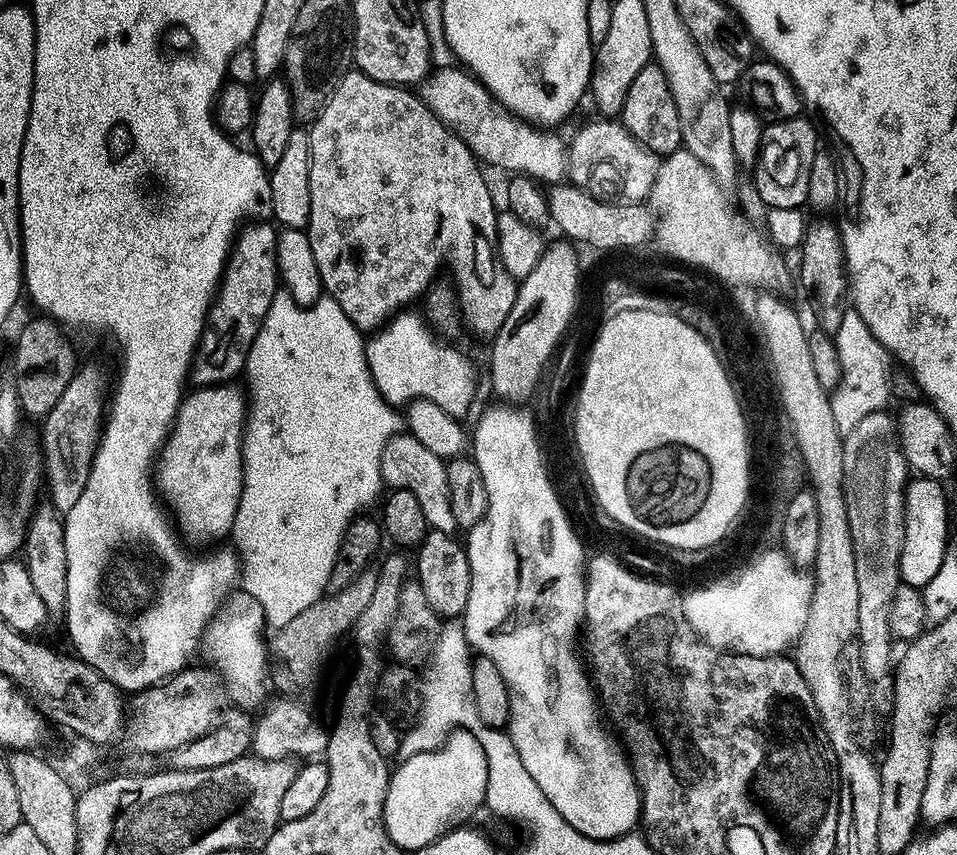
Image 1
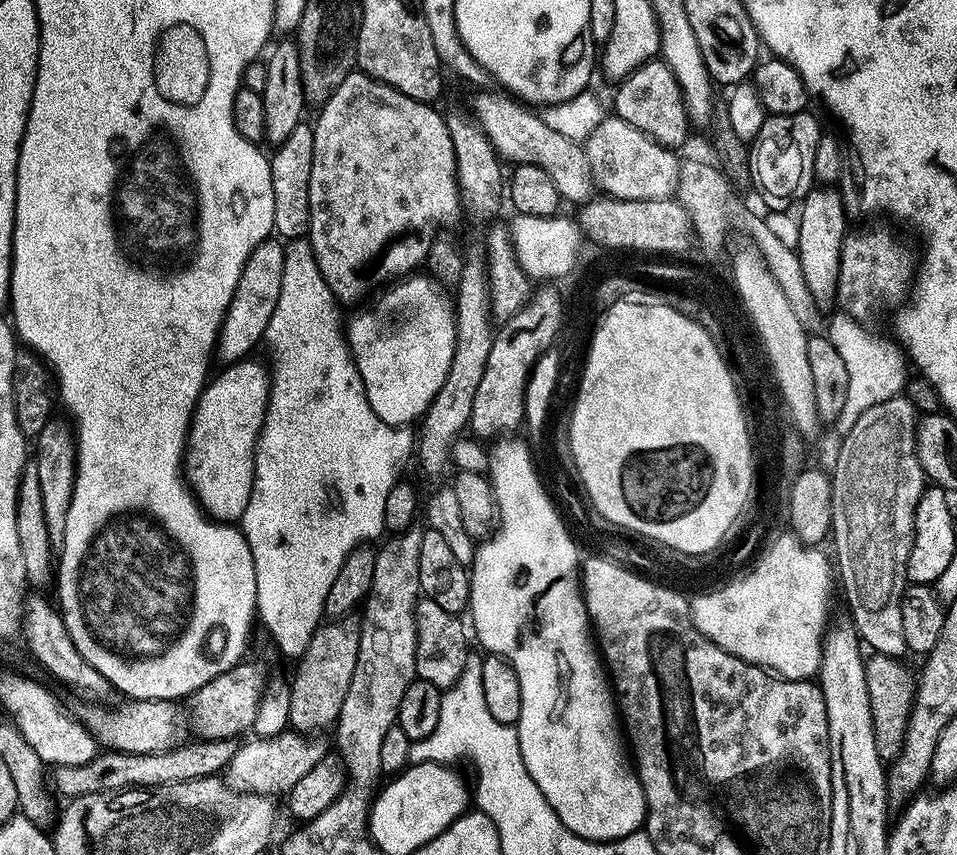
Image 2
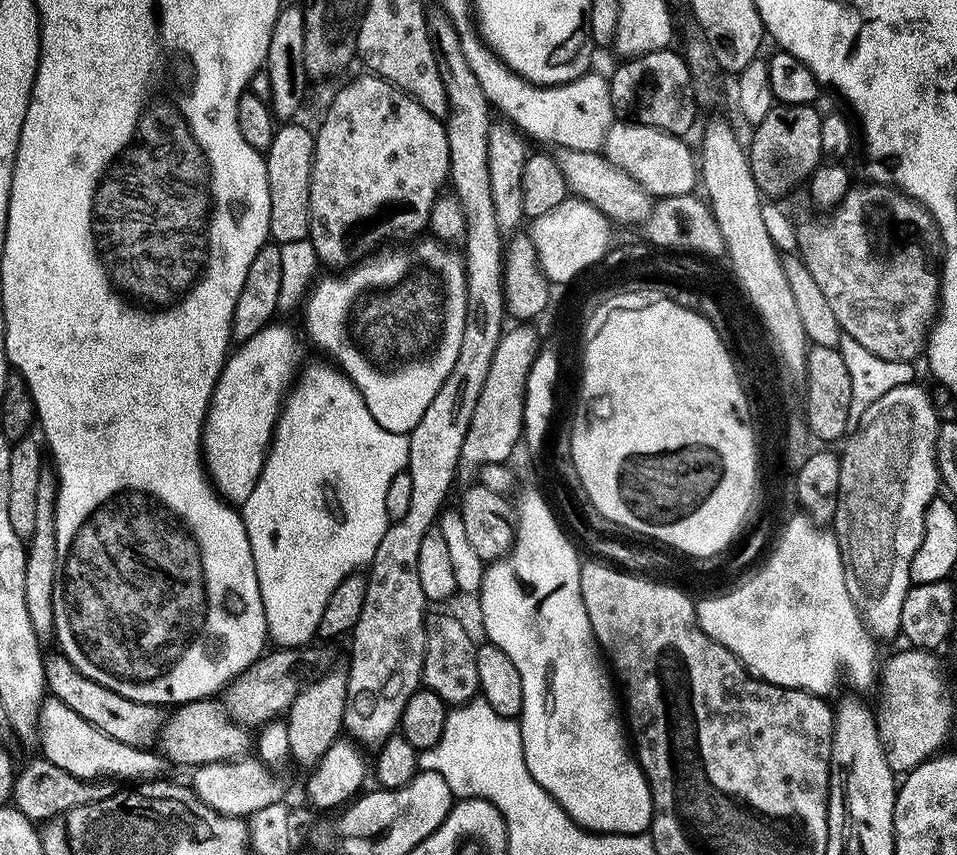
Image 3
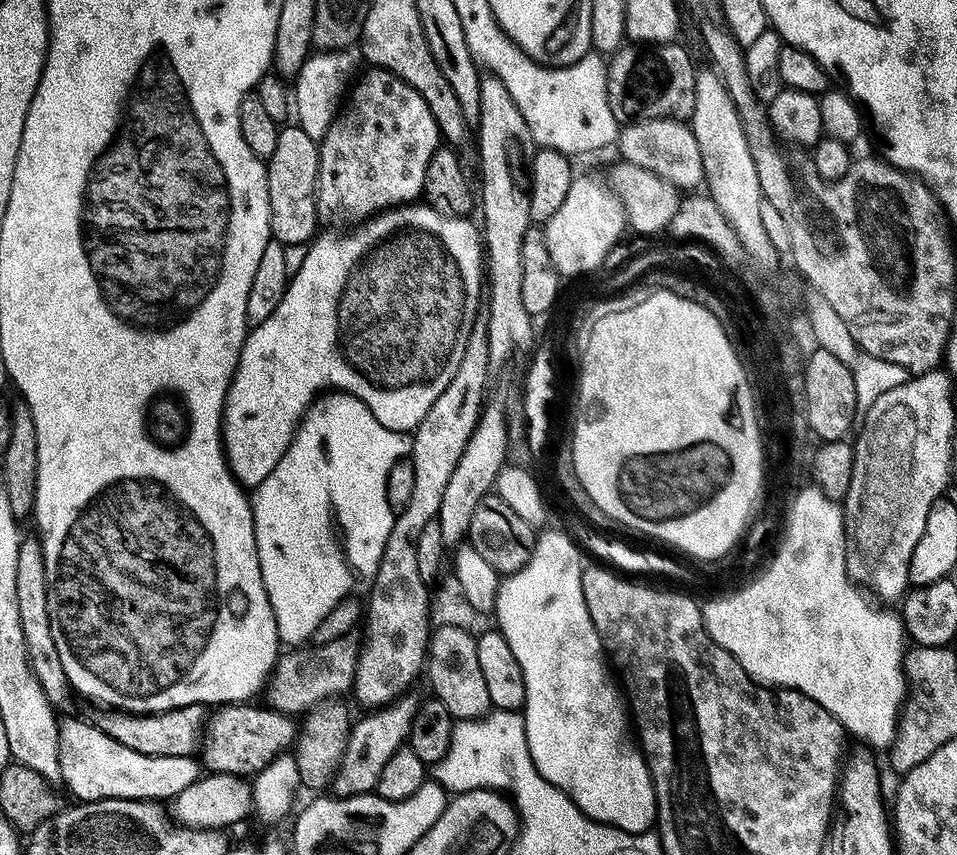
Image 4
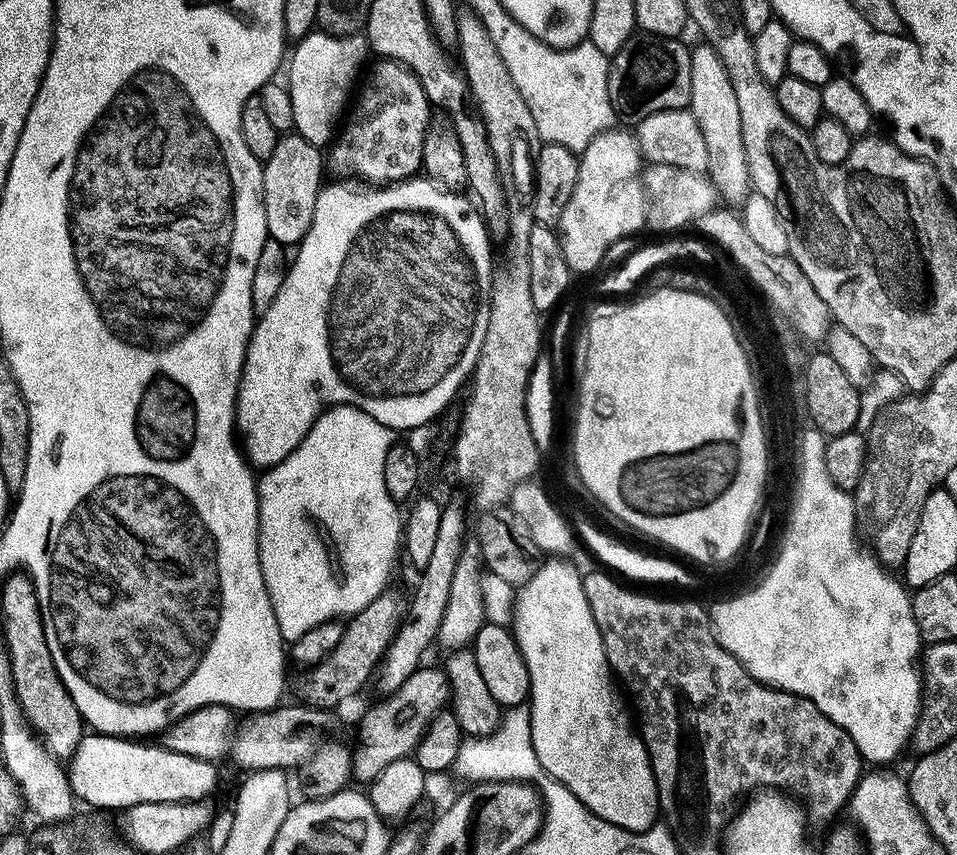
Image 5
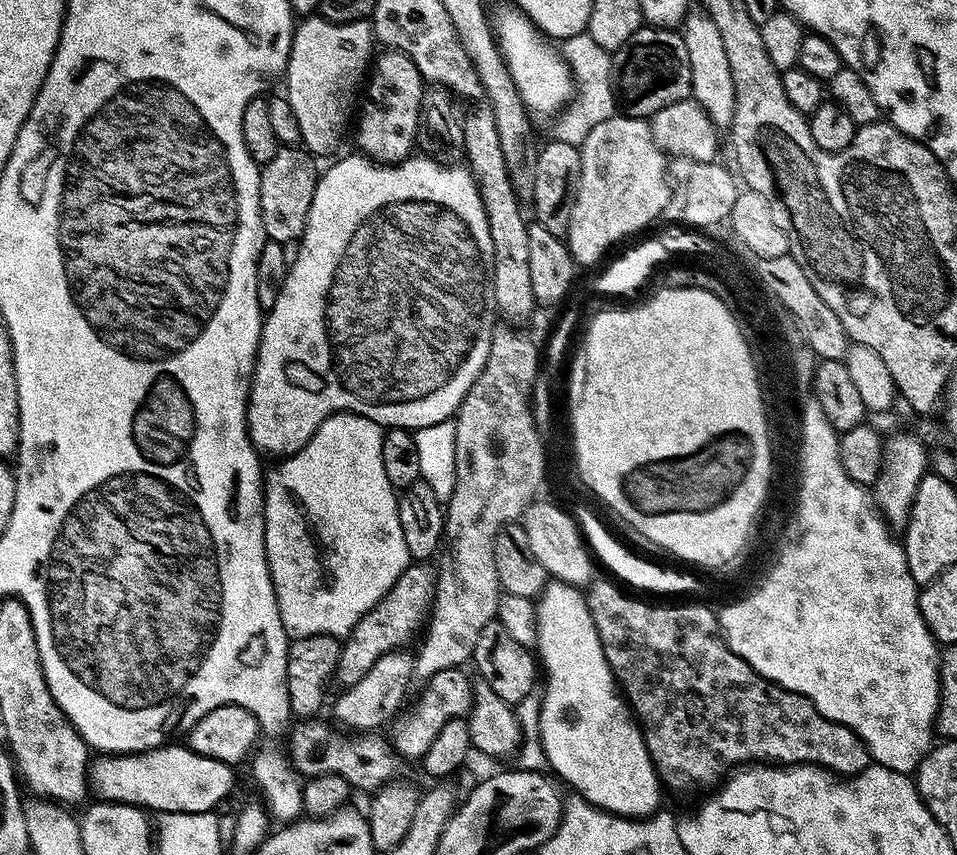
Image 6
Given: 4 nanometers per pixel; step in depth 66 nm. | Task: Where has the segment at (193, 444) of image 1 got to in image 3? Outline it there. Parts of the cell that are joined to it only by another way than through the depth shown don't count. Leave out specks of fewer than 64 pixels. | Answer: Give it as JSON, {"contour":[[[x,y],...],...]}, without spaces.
{"contour":[[[273,322],[268,324],[254,338],[243,341],[240,348],[231,353],[224,362],[218,382],[214,386],[212,401],[208,403],[208,413],[204,419],[204,437],[200,443],[204,457],[204,467],[213,488],[223,499],[233,506],[242,506],[246,498],[258,486],[258,478],[264,469],[268,457],[268,447],[272,445],[272,435],[276,429],[276,419],[280,417],[280,409],[290,385],[298,372],[296,359],[300,356],[300,348],[296,345],[296,336],[284,324]]]}

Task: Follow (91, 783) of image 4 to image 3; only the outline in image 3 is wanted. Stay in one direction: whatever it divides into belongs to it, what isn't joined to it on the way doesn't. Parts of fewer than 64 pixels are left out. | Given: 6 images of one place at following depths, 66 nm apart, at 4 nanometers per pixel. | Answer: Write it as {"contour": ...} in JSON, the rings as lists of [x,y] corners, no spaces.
{"contour":[[[55,698],[45,699],[44,703],[40,705],[40,718],[38,721],[39,740],[41,746],[44,747],[44,752],[42,752],[43,759],[54,762],[54,766],[66,770],[66,774],[74,774],[79,780],[115,778],[117,781],[148,779],[148,781],[151,781],[153,778],[156,778],[151,778],[151,776],[158,775],[163,770],[164,764],[166,765],[163,755],[157,754],[155,751],[152,753],[152,750],[126,746],[122,742],[102,734],[102,730],[98,730],[93,724],[86,722],[86,718],[82,718],[82,714],[74,714],[74,710],[70,710],[70,706],[66,706],[61,700]]]}

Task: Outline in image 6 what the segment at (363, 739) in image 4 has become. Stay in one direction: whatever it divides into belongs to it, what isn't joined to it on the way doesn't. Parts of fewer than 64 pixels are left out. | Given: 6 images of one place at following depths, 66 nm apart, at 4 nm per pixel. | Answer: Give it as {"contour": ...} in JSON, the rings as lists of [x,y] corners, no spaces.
{"contour":[[[463,667],[440,670],[431,680],[423,685],[424,693],[416,704],[416,709],[409,716],[400,714],[391,721],[392,736],[390,743],[397,756],[405,761],[423,761],[426,750],[430,750],[430,742],[442,731],[442,726],[450,722],[455,716],[467,717],[472,711],[472,681],[471,675],[464,673]]]}

